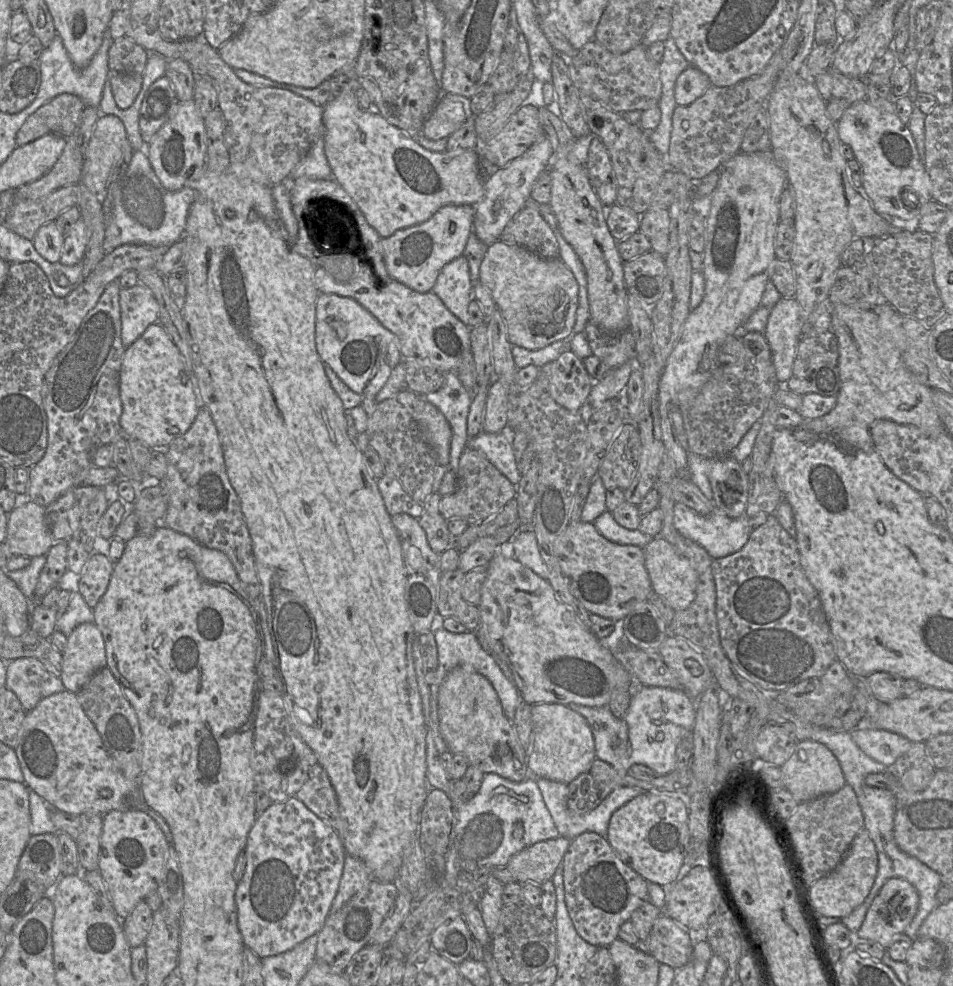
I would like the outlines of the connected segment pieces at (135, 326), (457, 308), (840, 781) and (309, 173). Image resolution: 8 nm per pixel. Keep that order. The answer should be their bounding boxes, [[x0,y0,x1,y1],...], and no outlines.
[[119,283,159,348],[432,255,474,325],[780,739,846,803],[290,133,333,180]]

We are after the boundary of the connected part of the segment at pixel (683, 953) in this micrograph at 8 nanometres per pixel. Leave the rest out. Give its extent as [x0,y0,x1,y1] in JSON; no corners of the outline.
[643,914,693,970]

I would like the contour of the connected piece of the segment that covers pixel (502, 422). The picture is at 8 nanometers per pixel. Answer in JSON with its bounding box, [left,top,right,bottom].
[482,382,508,433]

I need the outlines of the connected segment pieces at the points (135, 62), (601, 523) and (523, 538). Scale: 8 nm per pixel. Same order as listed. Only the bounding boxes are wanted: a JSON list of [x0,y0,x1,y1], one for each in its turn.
[[108,37,148,76],[594,510,653,548],[511,529,549,580]]

